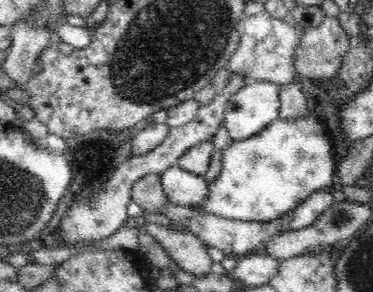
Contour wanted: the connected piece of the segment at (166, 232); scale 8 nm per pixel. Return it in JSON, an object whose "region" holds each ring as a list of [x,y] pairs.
{"region":[[[145,223],[145,227],[184,271],[194,275],[212,273],[213,261],[206,251],[208,246],[198,236],[190,231],[180,233],[156,223]]]}

